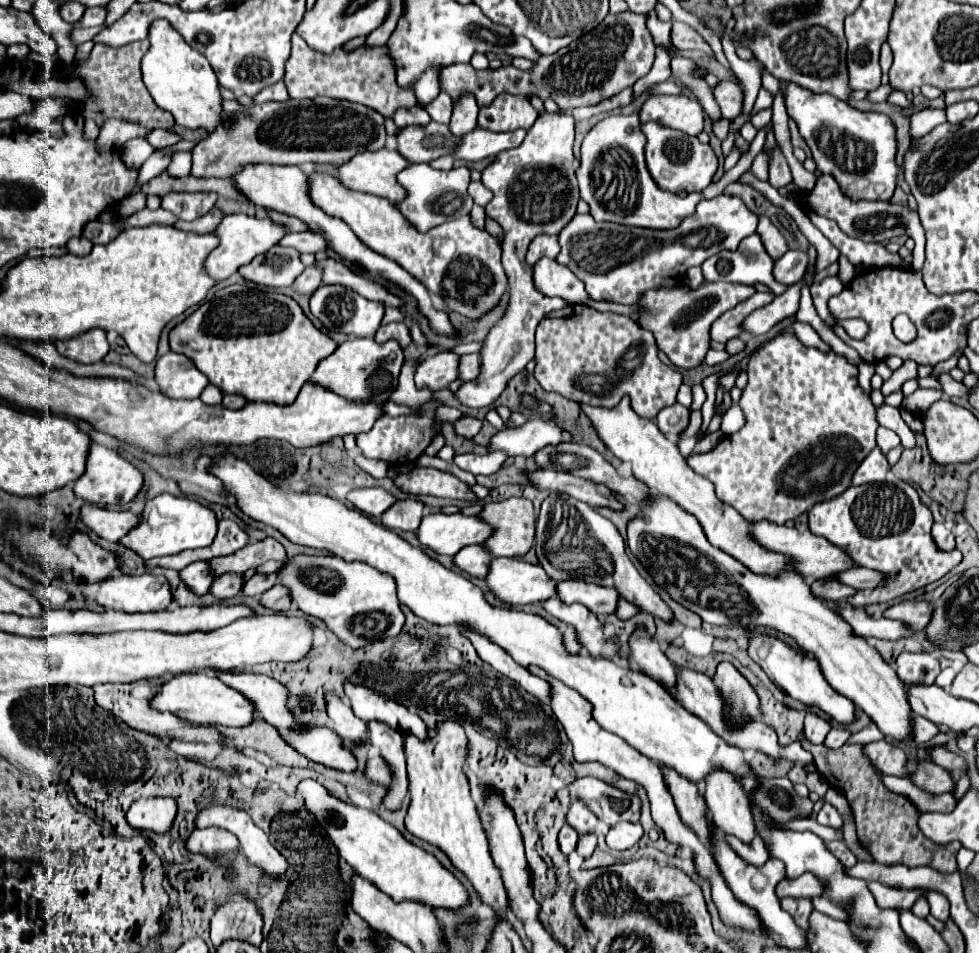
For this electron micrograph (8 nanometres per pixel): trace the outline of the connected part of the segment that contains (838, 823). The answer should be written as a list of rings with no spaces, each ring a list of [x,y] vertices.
[[[824,804],[822,810],[818,812],[818,818],[816,818],[820,824],[826,824],[826,826],[832,826],[832,828],[842,828],[842,818],[838,816],[836,808],[830,806],[830,804]]]

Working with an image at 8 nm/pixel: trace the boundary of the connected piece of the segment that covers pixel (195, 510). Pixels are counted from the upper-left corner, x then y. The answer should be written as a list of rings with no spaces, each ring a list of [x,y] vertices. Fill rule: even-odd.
[[[160,494],[146,502],[144,510],[140,512],[138,528],[128,530],[128,534],[120,540],[122,546],[136,552],[140,558],[156,558],[156,556],[170,556],[182,550],[194,550],[210,546],[216,536],[216,516],[210,508],[190,500],[190,498],[176,498],[172,494]]]

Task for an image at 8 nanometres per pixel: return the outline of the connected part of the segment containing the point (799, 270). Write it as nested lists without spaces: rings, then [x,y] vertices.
[[[788,250],[784,256],[776,258],[772,274],[778,282],[782,282],[786,286],[792,286],[802,278],[806,266],[808,266],[808,256],[804,252]]]

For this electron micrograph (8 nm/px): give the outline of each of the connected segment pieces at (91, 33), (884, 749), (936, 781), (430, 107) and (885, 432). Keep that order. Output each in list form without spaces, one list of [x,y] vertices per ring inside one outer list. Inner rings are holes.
[[[103,27],[73,28],[70,38],[76,46],[91,40]]]
[[[878,740],[878,742],[864,744],[862,750],[868,756],[868,760],[872,760],[872,764],[880,772],[906,778],[906,770],[904,770],[904,766],[906,766],[906,754],[898,746],[886,742],[886,740]]]
[[[920,762],[916,774],[910,778],[918,788],[924,788],[932,794],[944,794],[950,792],[954,794],[956,790],[956,782],[952,780],[952,774],[948,770],[944,770],[942,766],[936,766],[934,762]]]
[[[441,91],[436,100],[432,100],[430,104],[422,104],[426,108],[426,112],[432,116],[434,122],[440,124],[448,124],[450,122],[450,114],[452,114],[452,100],[446,92]]]
[[[884,426],[878,428],[878,436],[876,436],[876,440],[878,440],[878,448],[880,448],[884,454],[888,454],[888,450],[900,446],[900,438],[898,438],[898,434],[892,432],[892,430],[888,430],[888,428],[884,428]]]

